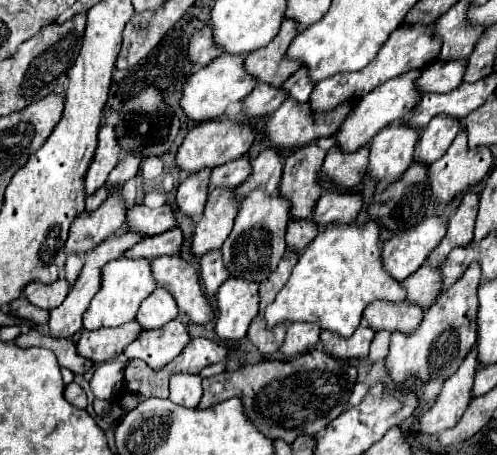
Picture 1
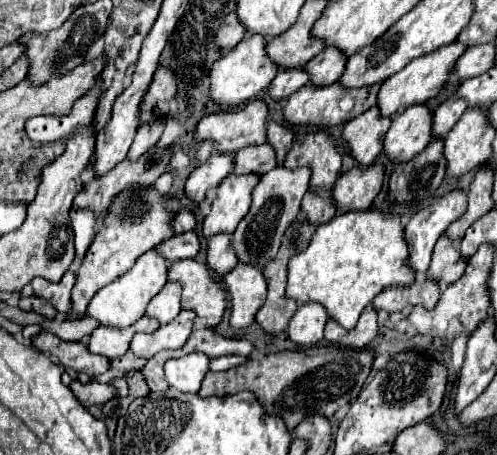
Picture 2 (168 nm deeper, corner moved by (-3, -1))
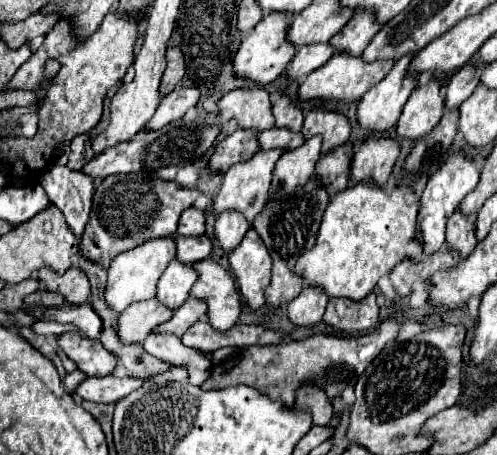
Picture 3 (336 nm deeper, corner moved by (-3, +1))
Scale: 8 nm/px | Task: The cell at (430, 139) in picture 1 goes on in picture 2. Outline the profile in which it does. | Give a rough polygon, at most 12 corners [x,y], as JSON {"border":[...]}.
{"border":[[449,96],[435,110],[433,134],[445,136],[467,102]]}

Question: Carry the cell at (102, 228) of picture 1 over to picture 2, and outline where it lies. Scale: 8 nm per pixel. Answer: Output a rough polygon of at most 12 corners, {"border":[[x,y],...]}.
{"border":[[153,146],[139,162],[125,158],[105,176],[85,182],[75,208],[107,214],[115,194],[151,186],[165,174],[171,146]]}

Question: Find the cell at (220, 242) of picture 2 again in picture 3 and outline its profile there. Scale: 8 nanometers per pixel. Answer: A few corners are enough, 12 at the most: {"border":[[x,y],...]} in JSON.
{"border":[[223,212],[215,238],[227,254],[241,244],[249,224],[239,212]]}

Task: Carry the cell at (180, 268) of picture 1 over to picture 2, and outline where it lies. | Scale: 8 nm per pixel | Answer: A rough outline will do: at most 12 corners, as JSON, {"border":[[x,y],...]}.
{"border":[[177,260],[169,280],[183,284],[181,306],[215,328],[227,292],[207,264]]}

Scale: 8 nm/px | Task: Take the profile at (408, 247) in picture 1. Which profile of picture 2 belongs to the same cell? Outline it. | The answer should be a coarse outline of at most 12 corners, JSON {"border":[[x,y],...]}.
{"border":[[451,190],[409,218],[411,266],[429,268],[439,236],[467,210]]}

